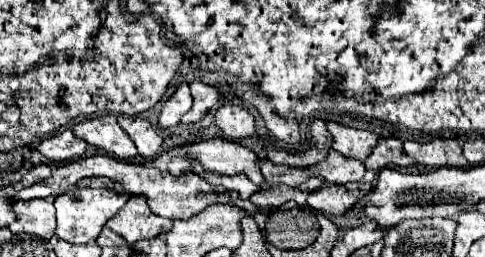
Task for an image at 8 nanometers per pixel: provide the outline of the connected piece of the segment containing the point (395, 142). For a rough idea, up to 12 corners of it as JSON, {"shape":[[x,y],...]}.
{"shape":[[379,138],[365,160],[363,180],[387,166],[411,166],[401,138]]}

